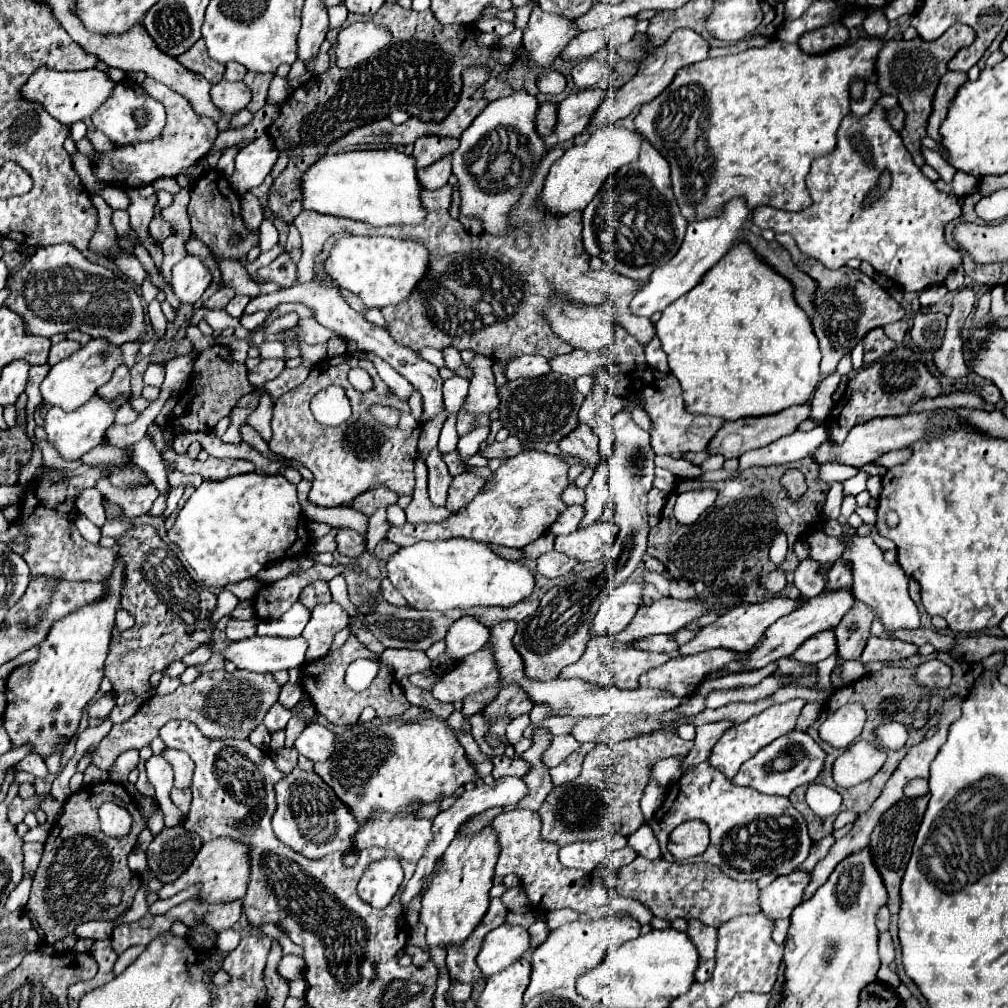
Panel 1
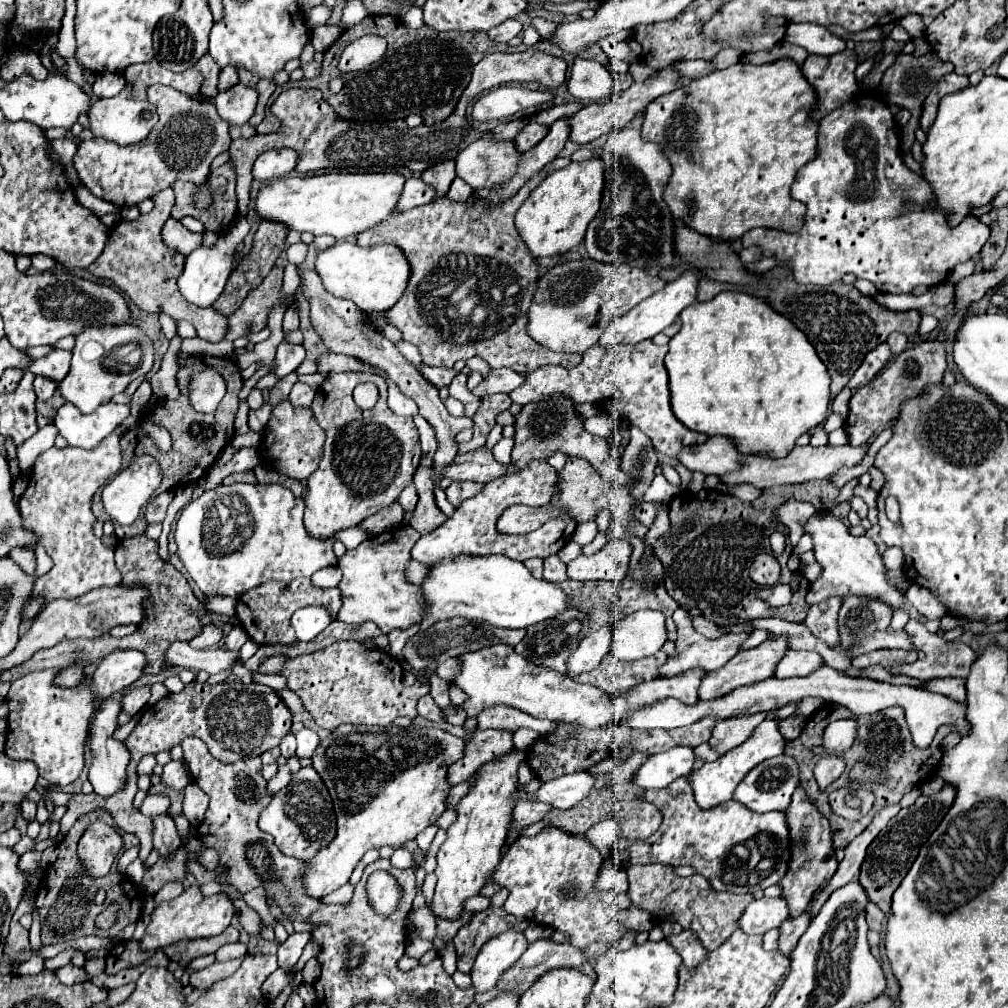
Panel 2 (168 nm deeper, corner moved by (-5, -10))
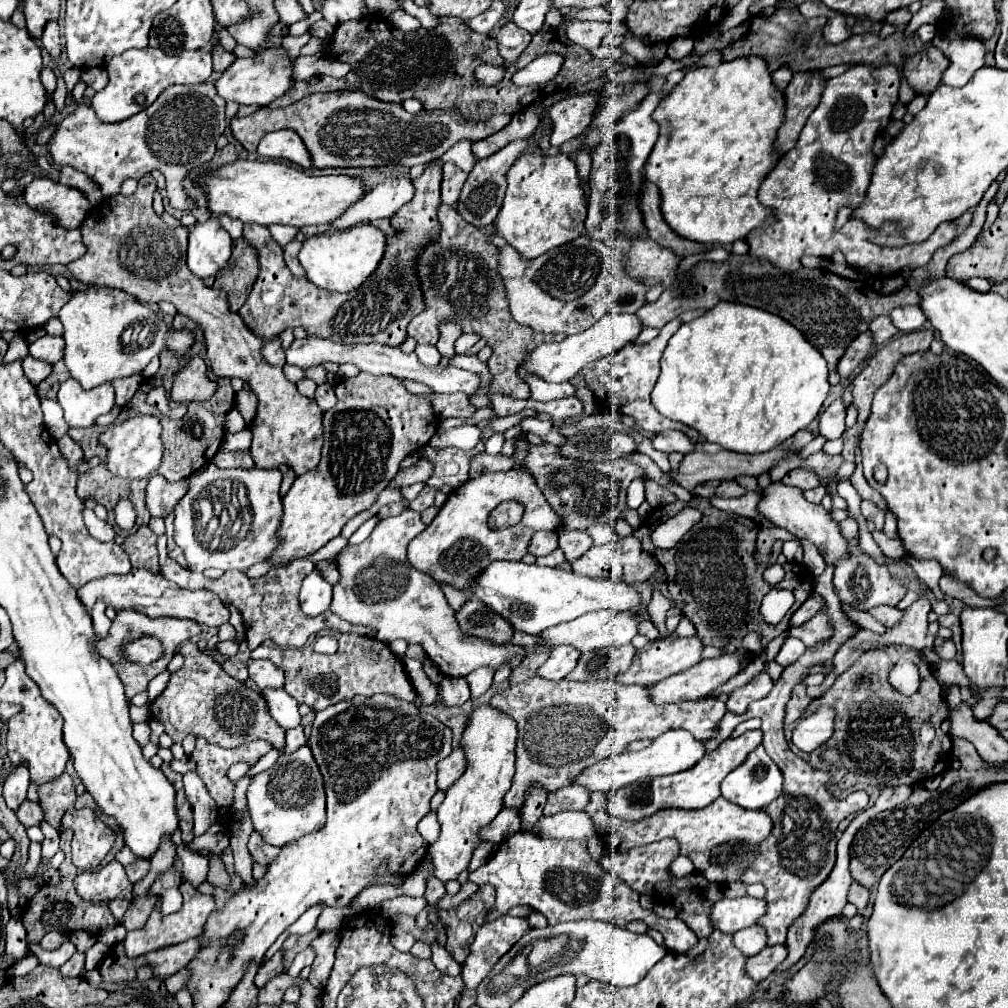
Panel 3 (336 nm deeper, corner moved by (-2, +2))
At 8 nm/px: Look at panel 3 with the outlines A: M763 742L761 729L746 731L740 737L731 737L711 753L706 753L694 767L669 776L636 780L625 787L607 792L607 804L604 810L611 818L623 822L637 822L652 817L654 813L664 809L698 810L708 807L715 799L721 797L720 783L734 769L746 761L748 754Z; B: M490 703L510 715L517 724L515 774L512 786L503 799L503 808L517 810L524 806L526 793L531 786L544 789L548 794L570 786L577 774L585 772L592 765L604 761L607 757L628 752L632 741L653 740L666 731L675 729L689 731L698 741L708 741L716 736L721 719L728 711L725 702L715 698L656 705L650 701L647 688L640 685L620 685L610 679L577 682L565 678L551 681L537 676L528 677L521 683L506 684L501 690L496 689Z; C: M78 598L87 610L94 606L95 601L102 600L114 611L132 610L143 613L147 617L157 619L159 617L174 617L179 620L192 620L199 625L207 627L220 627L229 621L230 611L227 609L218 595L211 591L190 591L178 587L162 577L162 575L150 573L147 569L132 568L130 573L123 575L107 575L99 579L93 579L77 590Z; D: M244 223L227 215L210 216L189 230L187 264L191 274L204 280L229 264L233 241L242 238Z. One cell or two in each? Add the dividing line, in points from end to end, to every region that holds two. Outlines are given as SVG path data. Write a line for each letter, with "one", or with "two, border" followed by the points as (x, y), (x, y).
A: one
B: one
C: one
D: two, border (217, 217), (221, 226), (233, 240)

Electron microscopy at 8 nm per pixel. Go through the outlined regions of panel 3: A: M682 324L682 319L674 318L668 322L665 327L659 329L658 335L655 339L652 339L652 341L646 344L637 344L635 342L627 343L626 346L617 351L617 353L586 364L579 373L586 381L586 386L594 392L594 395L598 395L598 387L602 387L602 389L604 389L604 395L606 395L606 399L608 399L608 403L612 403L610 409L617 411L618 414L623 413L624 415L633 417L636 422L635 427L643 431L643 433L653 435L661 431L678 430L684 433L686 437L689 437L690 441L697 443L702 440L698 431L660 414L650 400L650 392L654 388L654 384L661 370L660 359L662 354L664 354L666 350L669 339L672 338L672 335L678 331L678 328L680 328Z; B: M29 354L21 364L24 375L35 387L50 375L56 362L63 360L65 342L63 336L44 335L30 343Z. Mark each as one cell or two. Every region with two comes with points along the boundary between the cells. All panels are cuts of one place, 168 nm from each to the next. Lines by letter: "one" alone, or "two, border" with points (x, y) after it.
A: one
B: two, border (29, 353), (39, 360), (49, 362), (52, 366)

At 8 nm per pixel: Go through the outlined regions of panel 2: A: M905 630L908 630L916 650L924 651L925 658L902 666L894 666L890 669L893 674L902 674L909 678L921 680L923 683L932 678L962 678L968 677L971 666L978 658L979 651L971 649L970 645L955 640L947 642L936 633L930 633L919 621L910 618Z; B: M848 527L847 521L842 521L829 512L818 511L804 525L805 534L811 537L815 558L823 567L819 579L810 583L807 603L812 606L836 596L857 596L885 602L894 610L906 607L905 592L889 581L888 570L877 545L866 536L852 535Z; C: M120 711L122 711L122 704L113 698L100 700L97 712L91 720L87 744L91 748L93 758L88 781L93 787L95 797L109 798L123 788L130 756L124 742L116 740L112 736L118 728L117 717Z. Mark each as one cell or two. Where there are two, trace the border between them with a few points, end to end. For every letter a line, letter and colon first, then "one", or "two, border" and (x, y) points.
A: one
B: one
C: one

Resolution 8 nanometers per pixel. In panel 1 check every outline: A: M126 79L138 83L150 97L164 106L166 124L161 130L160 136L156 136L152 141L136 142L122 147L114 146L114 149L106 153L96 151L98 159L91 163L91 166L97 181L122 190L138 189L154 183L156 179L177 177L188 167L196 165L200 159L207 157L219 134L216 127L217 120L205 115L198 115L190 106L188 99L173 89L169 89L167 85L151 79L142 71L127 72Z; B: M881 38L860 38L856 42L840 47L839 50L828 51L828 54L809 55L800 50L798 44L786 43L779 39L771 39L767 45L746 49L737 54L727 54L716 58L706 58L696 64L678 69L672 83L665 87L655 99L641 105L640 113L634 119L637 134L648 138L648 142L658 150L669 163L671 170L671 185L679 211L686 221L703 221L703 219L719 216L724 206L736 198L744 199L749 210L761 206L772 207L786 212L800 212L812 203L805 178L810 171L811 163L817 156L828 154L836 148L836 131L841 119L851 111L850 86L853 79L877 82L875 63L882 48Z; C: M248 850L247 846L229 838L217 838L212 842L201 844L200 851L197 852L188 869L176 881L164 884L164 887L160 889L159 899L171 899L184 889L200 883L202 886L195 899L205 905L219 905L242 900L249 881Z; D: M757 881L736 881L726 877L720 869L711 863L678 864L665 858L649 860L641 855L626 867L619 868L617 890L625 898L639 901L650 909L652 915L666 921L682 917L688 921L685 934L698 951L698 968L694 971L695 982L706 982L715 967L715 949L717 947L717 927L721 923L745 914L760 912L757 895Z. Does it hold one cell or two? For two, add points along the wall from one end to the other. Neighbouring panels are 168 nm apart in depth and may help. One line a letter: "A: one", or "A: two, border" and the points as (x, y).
A: one
B: one
C: one
D: two, border (687, 919), (696, 918), (705, 925), (716, 928)

